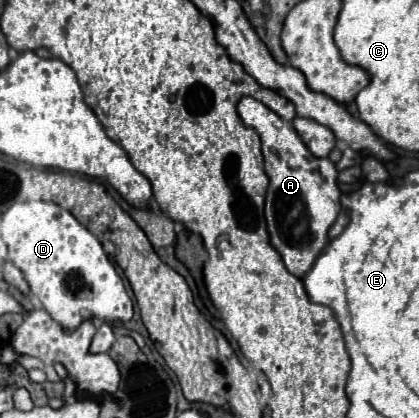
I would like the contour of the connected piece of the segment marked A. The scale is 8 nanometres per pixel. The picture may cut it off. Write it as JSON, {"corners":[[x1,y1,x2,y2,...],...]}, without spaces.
{"corners":[[251,96,241,98,237,112,239,112,243,124,255,128,261,138,261,150,263,150,263,158,265,158,265,174,269,176,269,190,267,190,267,198,265,198,265,222,267,222,271,246,281,254,281,258,285,254,287,270,293,276,303,278,313,268,315,260,323,254,323,250,327,248,329,228,335,224,335,220,341,212,341,190,337,184,337,176,339,176,337,168,329,158,311,156,309,148,303,144,303,140,295,132,293,124,283,120,281,116,277,116,273,110,269,110,259,100,255,100]]}

